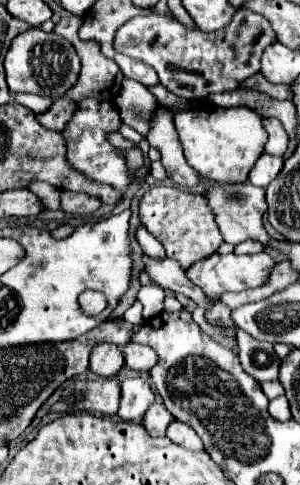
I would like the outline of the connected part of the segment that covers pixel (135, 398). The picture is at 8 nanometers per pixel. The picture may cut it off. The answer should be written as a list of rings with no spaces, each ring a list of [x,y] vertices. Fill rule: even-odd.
[[[127,378],[121,384],[121,408],[117,414],[121,420],[141,422],[153,402],[155,394],[143,378]]]

